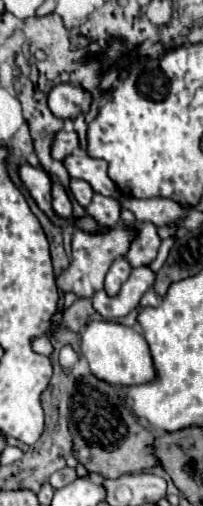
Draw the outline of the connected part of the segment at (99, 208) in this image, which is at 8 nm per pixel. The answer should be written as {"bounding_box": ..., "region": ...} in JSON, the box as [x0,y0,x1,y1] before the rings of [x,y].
{"bounding_box":[86,194,120,226],"region":[[[94,194],[90,206],[86,208],[86,212],[96,218],[102,226],[116,226],[120,222],[120,202],[116,198],[108,198],[102,194]]]}

